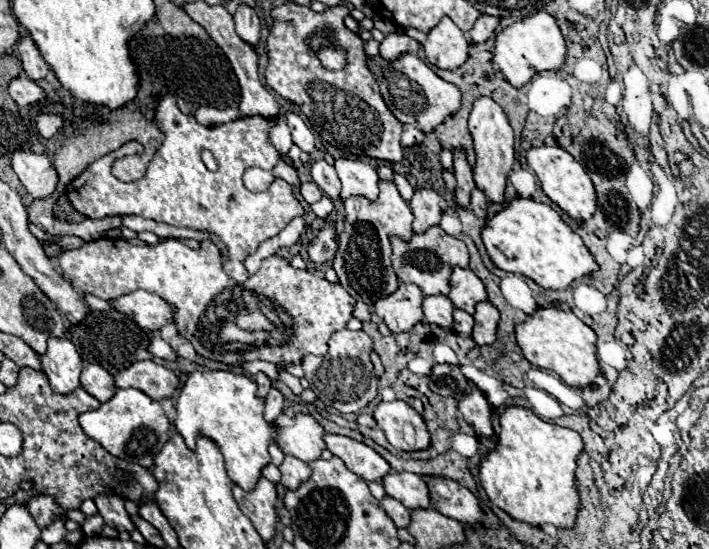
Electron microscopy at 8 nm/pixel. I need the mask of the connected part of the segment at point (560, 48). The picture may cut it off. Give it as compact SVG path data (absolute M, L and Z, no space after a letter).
M540 11L532 17L512 23L502 33L498 33L492 61L510 81L510 85L522 87L534 77L534 73L540 73L546 69L558 71L564 65L564 59L566 59L566 39L564 39L560 27L552 15Z

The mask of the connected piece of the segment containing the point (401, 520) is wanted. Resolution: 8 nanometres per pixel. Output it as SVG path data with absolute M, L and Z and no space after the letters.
M386 495L382 499L382 507L390 515L390 519L396 523L396 527L408 527L410 525L410 509L406 509L398 499Z

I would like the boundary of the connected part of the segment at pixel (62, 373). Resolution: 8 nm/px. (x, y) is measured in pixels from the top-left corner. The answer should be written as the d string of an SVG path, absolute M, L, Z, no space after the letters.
M48 339L48 351L40 361L56 393L68 395L80 387L82 359L70 339Z

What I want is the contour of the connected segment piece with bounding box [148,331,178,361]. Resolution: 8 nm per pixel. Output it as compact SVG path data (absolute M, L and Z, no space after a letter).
M152 331L150 333L150 343L148 343L148 351L152 351L152 355L154 357L160 357L160 359L166 359L166 361L174 361L174 359L178 359L176 357L176 351L156 333L156 331Z

